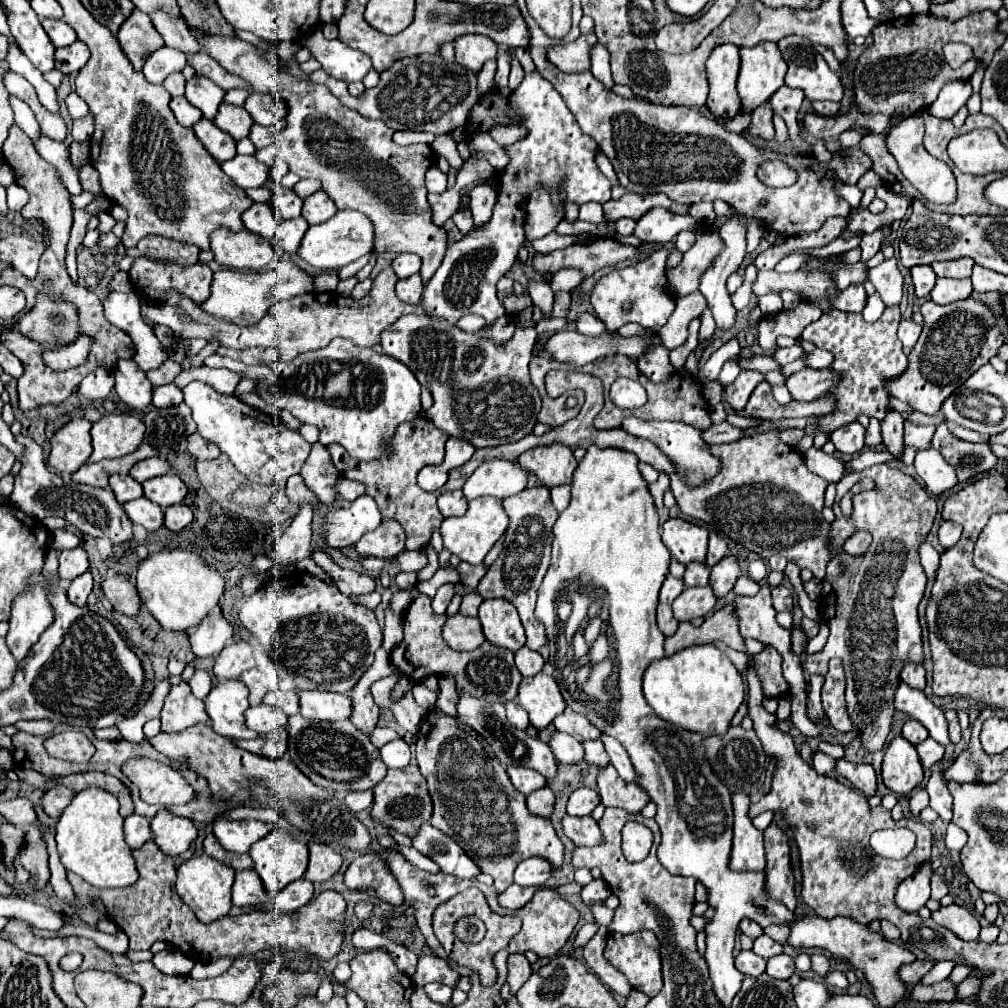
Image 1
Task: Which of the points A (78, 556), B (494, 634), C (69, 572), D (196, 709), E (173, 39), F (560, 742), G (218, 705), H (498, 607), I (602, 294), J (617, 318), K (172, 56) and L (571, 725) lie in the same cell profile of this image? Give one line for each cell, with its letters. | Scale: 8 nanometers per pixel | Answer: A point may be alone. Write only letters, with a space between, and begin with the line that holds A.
A C
B H
D
E
F
G
I J
K
L

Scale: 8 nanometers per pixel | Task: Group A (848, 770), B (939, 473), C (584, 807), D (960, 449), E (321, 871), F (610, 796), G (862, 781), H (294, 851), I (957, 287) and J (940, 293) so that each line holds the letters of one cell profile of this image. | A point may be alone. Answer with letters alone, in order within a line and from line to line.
A G
B
C
D
E
F
H
I J

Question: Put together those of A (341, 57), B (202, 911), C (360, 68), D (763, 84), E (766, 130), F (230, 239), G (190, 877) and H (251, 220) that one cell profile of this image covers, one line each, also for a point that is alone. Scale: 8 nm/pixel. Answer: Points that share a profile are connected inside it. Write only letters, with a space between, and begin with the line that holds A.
A C
B G
D
E
F
H

